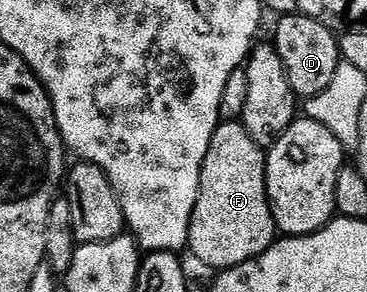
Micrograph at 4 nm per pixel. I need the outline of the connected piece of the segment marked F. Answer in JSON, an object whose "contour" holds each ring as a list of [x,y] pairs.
{"contour":[[[243,121],[221,122],[202,164],[200,191],[190,220],[188,246],[212,272],[257,258],[277,241],[278,231],[266,188],[266,154],[246,132]]]}

